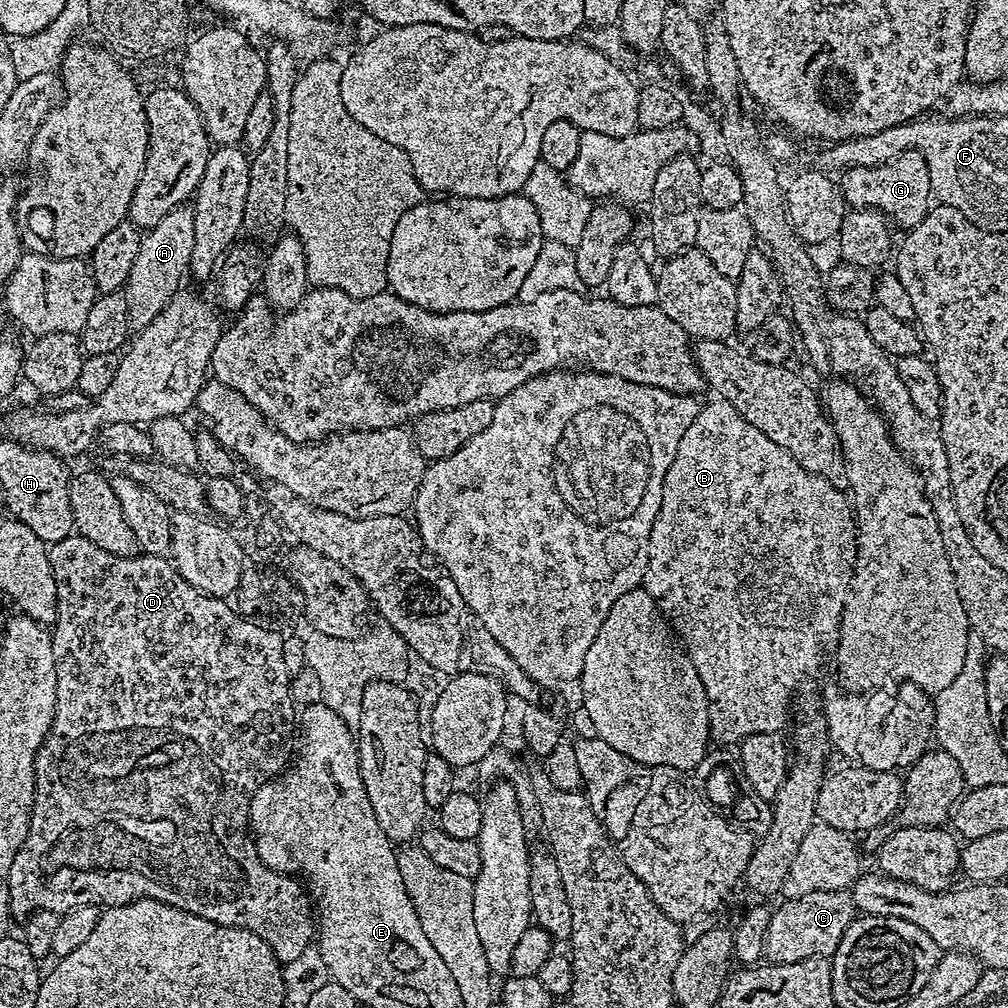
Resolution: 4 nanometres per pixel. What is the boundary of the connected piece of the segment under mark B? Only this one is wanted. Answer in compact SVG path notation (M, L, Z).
M715 398L709 399L709 401L709 404L705 403L701 407L698 418L694 418L694 422L690 422L690 426L686 429L686 434L682 434L682 442L678 442L678 454L674 454L674 462L670 462L670 470L666 470L666 478L662 486L662 506L654 518L652 529L650 530L650 538L648 539L648 561L646 562L642 587L656 604L660 615L668 621L669 629L678 637L683 651L688 653L689 658L692 659L694 670L698 672L698 678L701 679L705 696L708 699L709 737L715 743L717 740L720 744L736 746L750 734L779 733L781 731L780 727L788 720L788 707L792 704L792 695L795 694L796 687L803 682L804 676L810 675L819 666L820 659L824 656L824 648L828 648L828 650L835 649L840 638L840 619L848 601L848 594L852 591L852 574L856 570L856 517L849 497L845 493L843 496L836 489L839 487L833 481L822 478L818 474L810 474L810 470L798 466L798 462L794 462L794 458L790 458L790 454L786 454L786 450L782 450L782 446L778 446L775 442L770 442L770 438L766 438L766 434L762 434L762 430L754 430L754 426L750 426L750 422L746 422L746 418L742 418L742 414L738 414L738 410L734 410L734 406L730 406L730 402Z

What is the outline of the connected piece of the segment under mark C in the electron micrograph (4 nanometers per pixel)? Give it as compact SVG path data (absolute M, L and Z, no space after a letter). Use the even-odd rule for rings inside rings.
M848 890L815 892L796 900L785 899L783 903L780 909L777 907L772 913L764 943L764 956L770 964L793 964L802 962L802 958L815 956L831 958L838 950L838 942L842 942L842 934L846 934L858 912Z

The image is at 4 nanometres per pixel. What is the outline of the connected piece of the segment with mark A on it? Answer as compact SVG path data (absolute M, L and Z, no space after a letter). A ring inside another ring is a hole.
M191 203L179 204L158 226L147 229L140 237L140 249L126 283L128 323L133 329L145 328L173 296L181 291L180 279L186 276L194 254L194 210Z

